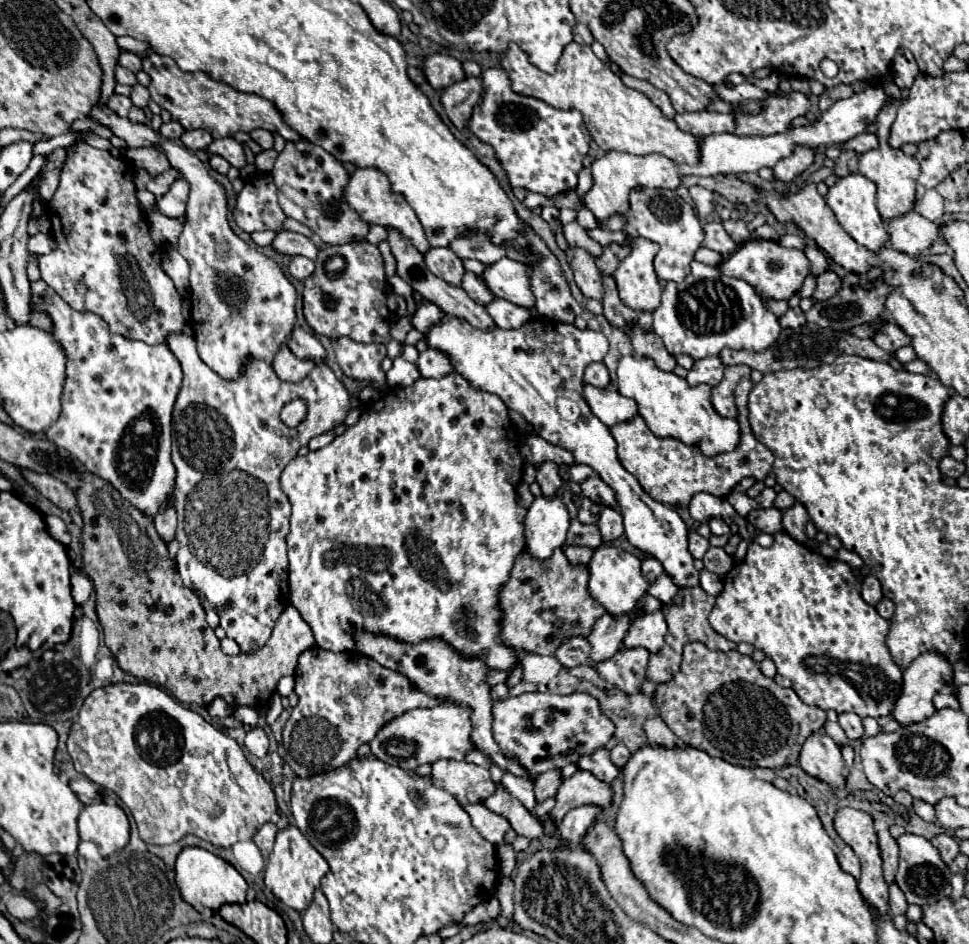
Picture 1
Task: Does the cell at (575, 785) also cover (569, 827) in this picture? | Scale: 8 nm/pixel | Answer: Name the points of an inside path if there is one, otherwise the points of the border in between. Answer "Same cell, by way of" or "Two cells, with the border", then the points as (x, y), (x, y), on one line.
Two cells, with the border (557, 831), (557, 827), (563, 820), (563, 817), (575, 807), (593, 804), (600, 805), (600, 808), (603, 809)

